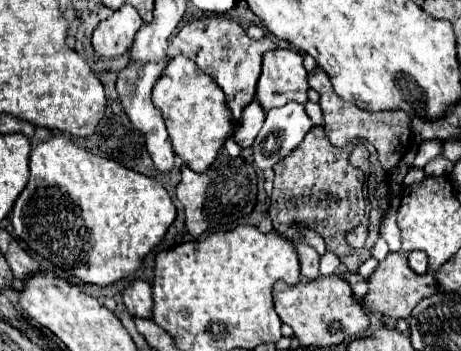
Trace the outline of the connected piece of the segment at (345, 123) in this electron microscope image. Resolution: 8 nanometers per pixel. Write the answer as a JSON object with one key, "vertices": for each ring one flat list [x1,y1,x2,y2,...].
{"vertices":[[316,68,308,74,308,82,310,88,314,88,320,94,320,108,322,108,322,118,324,118,324,130,328,140,338,146,344,148,350,142,360,140,368,140,380,158,380,164,384,170,392,170,400,164,402,156,408,152,408,144,410,144,410,116,402,114,402,112,380,112,380,114,368,114,364,110,360,110,358,106,352,106,352,102,344,102,336,96,336,92,332,90,330,78,322,68]]}

